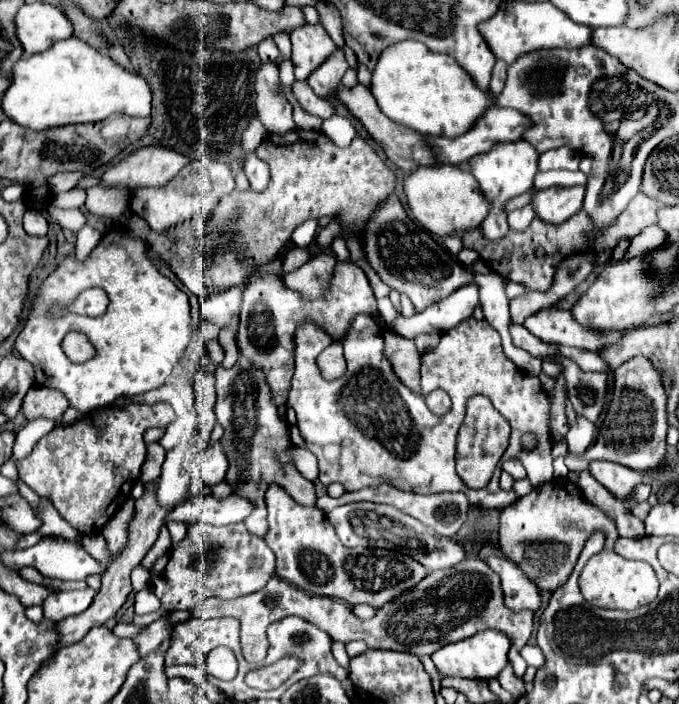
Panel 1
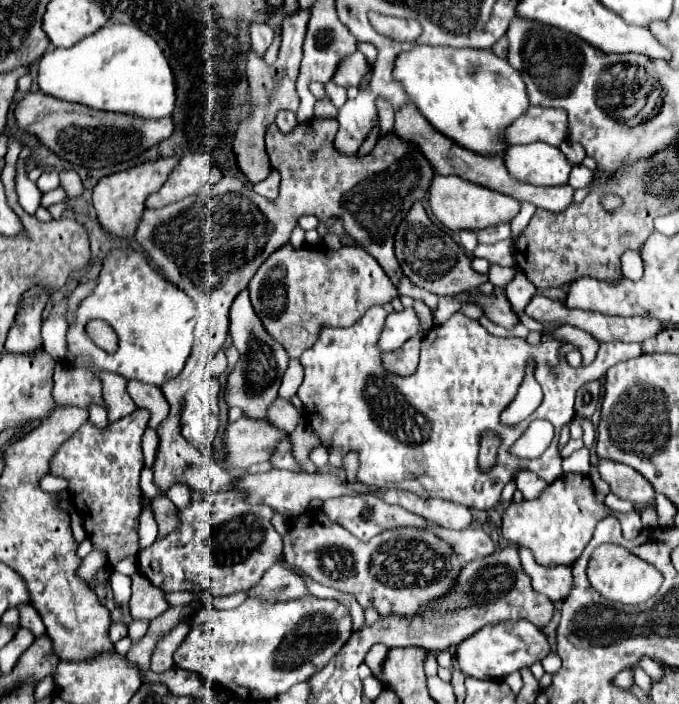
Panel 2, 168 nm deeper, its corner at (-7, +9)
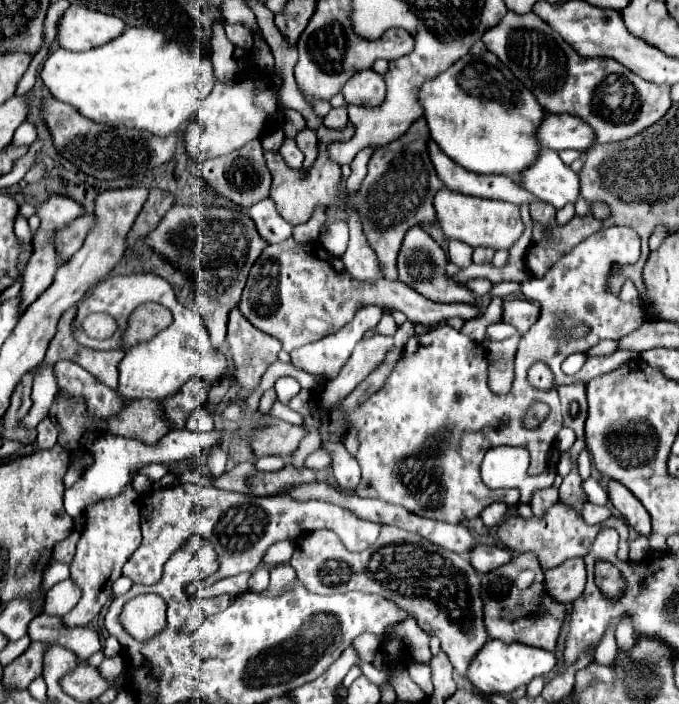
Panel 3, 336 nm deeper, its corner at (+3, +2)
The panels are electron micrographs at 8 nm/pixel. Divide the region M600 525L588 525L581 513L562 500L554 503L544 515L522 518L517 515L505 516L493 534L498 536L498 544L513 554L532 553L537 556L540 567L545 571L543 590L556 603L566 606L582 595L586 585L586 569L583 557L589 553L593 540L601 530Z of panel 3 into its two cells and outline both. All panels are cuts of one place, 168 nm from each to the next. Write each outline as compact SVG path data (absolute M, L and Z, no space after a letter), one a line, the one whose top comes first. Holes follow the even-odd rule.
M562 500L554 503L544 515L533 515L531 518L522 518L517 515L505 516L499 526L495 527L493 534L498 536L498 544L513 554L532 553L537 556L543 571L551 570L565 560L583 558L589 553L593 540L601 530L600 525L588 525L582 519L581 513Z
M583 558L568 559L545 571L543 590L549 599L567 606L582 595L587 573L584 563Z

